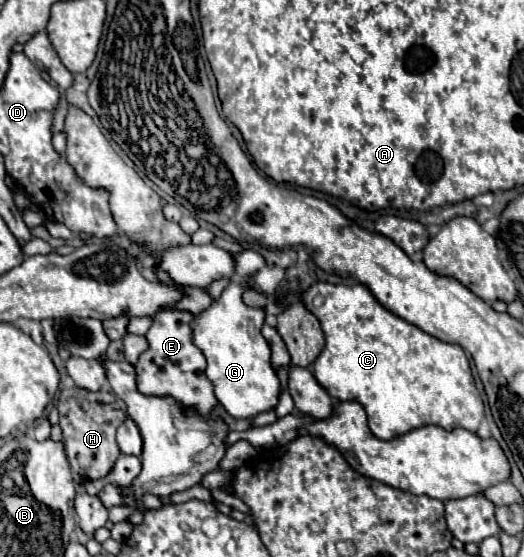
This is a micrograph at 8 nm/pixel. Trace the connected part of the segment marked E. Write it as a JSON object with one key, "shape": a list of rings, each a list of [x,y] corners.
{"shape":[[[173,309],[159,311],[153,317],[153,325],[145,335],[149,347],[141,353],[135,365],[137,389],[143,395],[175,399],[175,403],[183,409],[185,415],[207,417],[217,407],[217,399],[213,393],[213,383],[205,375],[207,361],[201,349],[193,345],[191,323],[193,323],[193,315],[187,311],[173,311]]]}

